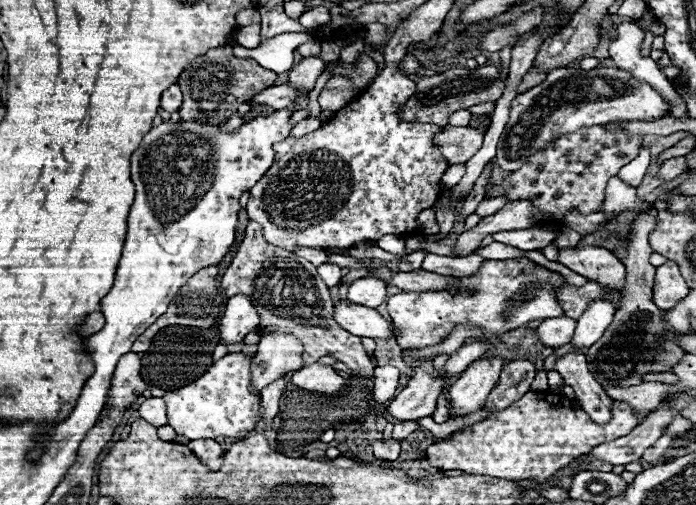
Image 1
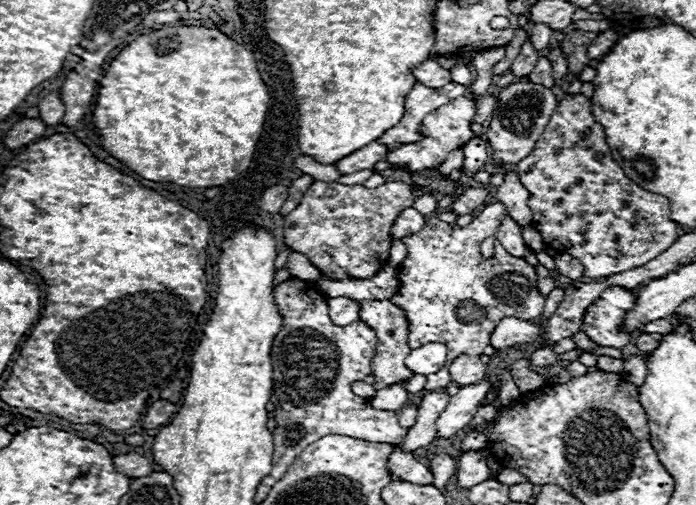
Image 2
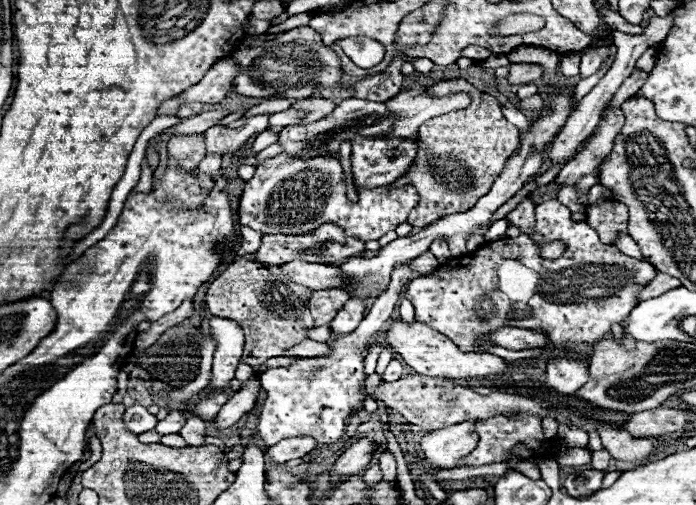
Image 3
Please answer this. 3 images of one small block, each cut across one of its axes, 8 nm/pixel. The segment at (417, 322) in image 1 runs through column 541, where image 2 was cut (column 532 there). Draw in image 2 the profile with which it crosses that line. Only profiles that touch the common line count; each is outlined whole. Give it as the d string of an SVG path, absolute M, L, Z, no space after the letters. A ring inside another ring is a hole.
M502 202L488 204L478 218L472 220L466 228L456 228L452 224L446 224L438 218L426 218L424 228L418 234L402 238L402 242L408 248L406 260L398 266L398 280L400 288L390 298L392 304L400 306L406 312L408 318L408 346L414 350L416 346L424 346L424 342L444 342L448 346L448 358L446 364L436 372L430 374L424 386L424 392L430 390L442 390L451 382L448 366L452 360L460 354L476 354L480 356L482 350L490 344L490 336L498 322L506 316L516 316L520 320L534 320L542 314L544 308L544 296L536 288L536 270L532 264L528 264L524 258L516 258L508 254L498 242L494 242L494 256L482 258L480 244L488 236L492 236L500 226L500 216L506 214L506 208Z

